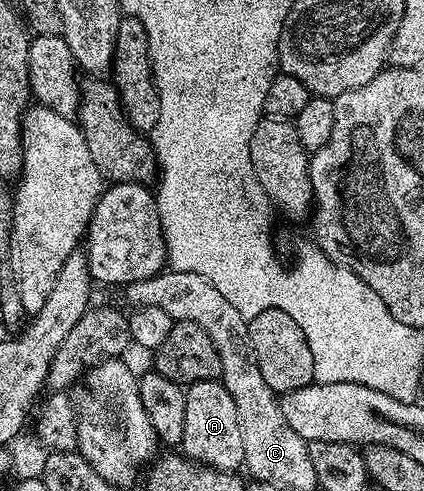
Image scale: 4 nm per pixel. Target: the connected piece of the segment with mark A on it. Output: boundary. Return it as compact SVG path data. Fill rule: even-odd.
M203 380L187 385L186 430L184 431L183 455L208 468L219 468L221 472L235 473L244 462L242 430L238 422L238 406L230 398L230 390L220 380Z

